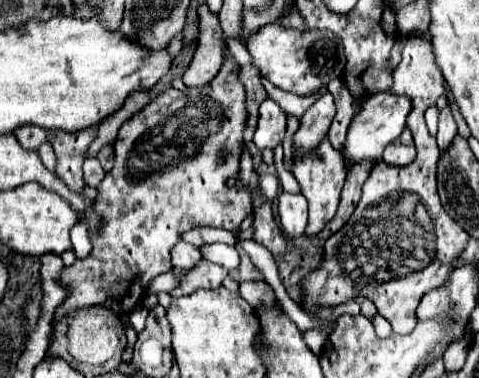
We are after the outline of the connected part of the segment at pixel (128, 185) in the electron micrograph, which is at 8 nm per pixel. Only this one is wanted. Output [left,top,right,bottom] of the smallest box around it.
[51,59,251,331]

